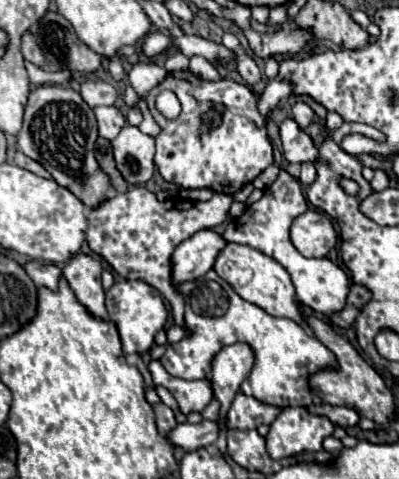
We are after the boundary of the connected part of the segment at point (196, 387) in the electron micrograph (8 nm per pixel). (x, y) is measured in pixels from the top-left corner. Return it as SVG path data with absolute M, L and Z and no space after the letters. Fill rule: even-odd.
M150 361L148 369L152 373L154 383L166 387L174 395L174 399L178 401L178 407L184 415L188 415L192 411L200 413L214 397L210 393L210 385L206 385L206 379L202 379L202 381L176 379L170 373L166 373L166 369L162 369L160 361Z

